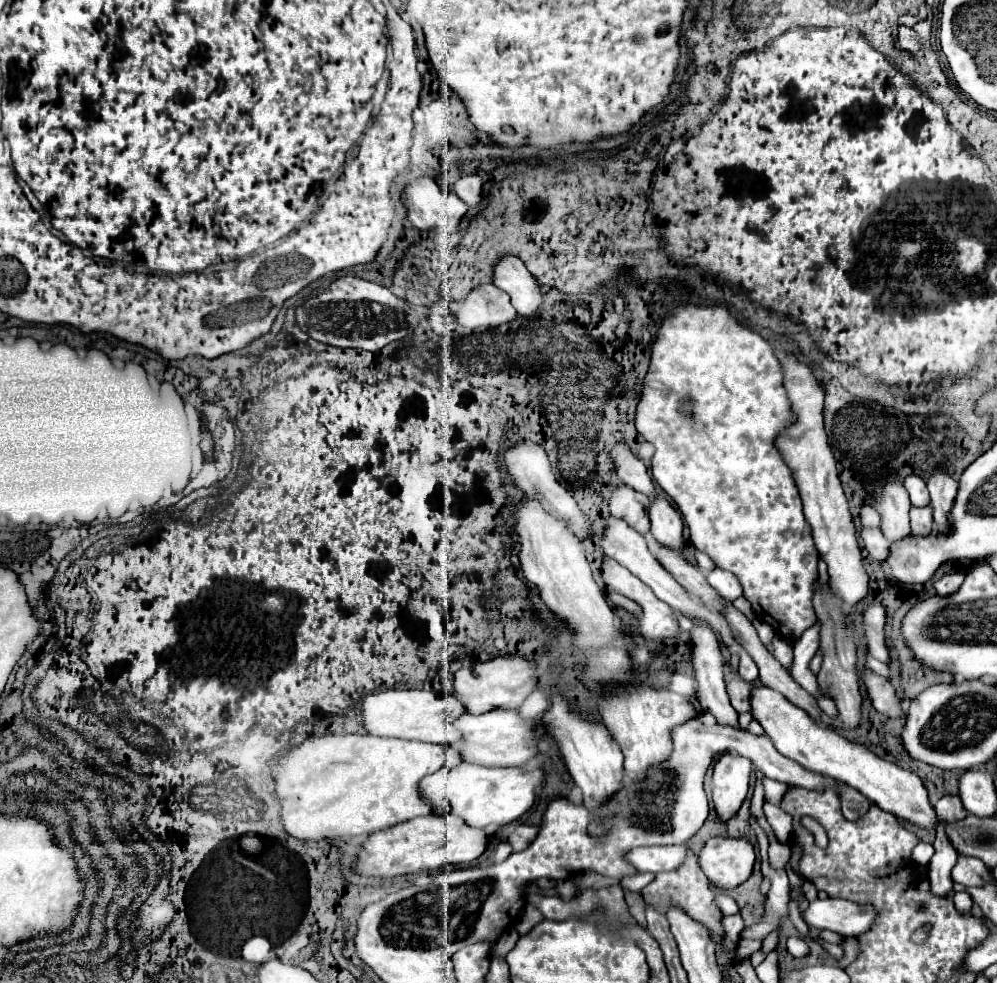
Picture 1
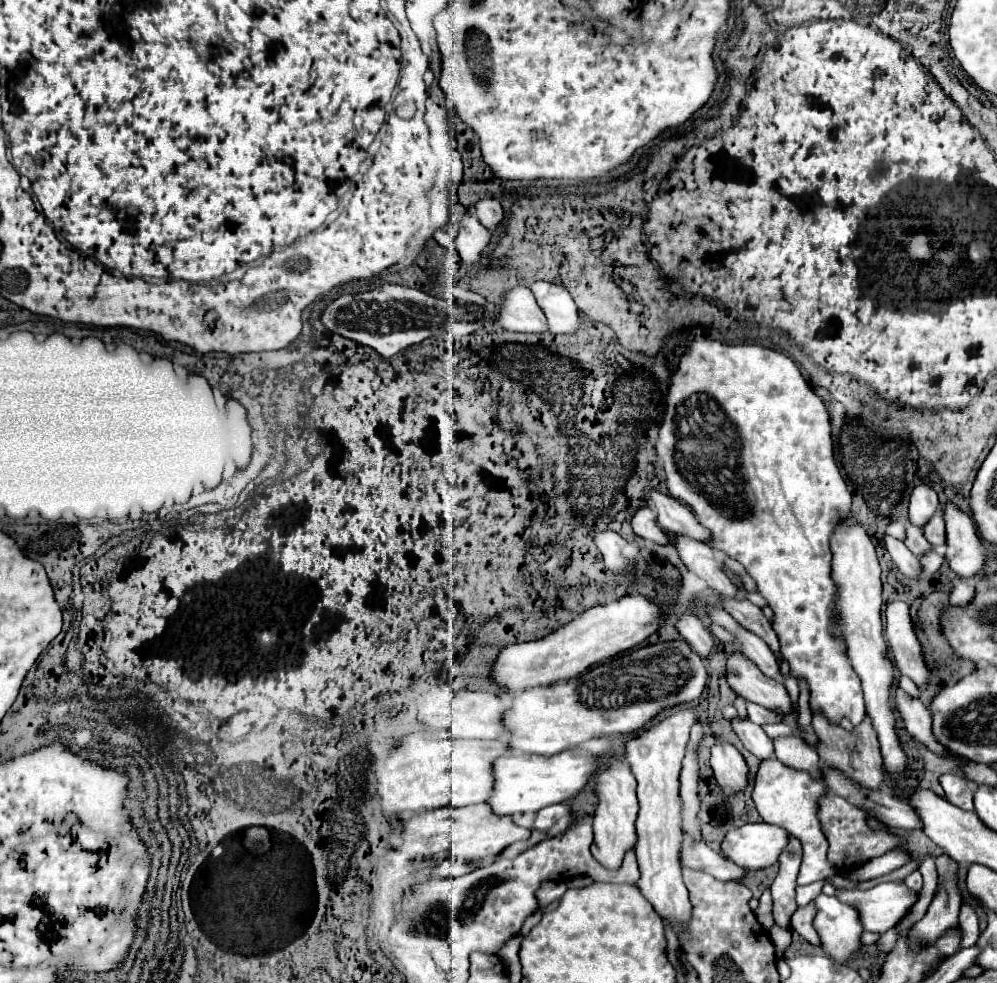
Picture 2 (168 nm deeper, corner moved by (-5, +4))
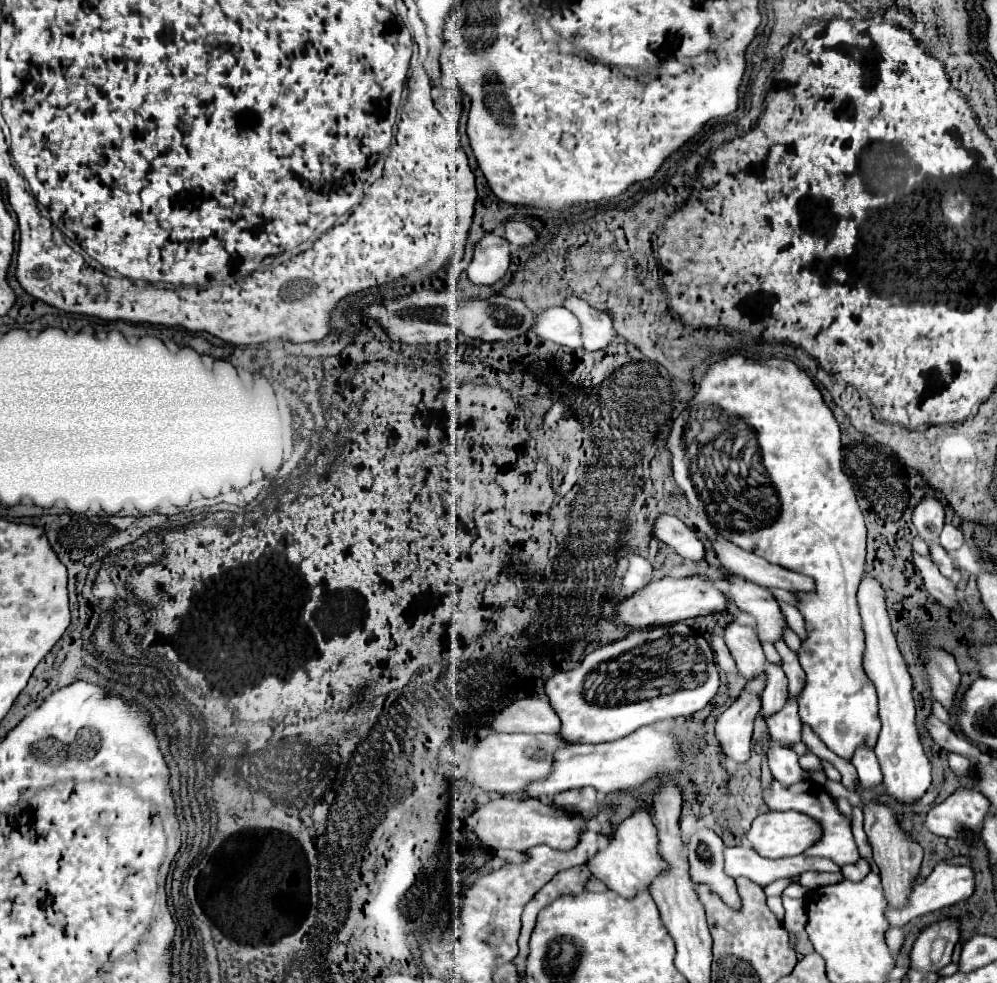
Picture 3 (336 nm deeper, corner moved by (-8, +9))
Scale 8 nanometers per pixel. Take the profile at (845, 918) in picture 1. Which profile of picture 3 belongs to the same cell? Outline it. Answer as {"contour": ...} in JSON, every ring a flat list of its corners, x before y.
{"contour":[[941,862,935,866,931,876,923,884,915,884,915,888,909,896,907,908,899,908,899,910,887,908,887,920,891,926,903,926,909,920,923,916,927,912,935,912,935,910,941,910,945,906,953,906,957,902,963,902,969,896,973,896,973,892,975,892,975,872,971,866,959,866,959,864,955,866,955,864,943,864]]}

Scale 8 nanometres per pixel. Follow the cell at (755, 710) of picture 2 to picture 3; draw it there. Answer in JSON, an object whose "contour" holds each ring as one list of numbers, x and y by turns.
{"contour":[[787,700,785,708,779,714,771,716,771,720,767,720,767,728,779,746,791,748,791,746,799,744,803,724,797,714,797,704,791,704,791,700]]}

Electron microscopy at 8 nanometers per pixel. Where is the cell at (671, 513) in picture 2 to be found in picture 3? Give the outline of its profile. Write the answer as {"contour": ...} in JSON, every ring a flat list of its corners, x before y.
{"contour":[[711,538,713,548,717,552,717,558,721,560,721,564,725,568,729,568,731,572,759,584,765,588,783,588,787,592,813,592,815,590,815,580,799,574,799,572,791,572,783,566,771,564,767,560,763,560,761,556,755,556,753,552,745,552,743,548,731,544,731,542,721,542,717,538]]}

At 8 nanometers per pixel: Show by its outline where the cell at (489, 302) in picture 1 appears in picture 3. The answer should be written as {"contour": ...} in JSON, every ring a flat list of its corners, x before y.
{"contour":[[551,308,539,314,539,324,533,328,537,336,569,346,569,348,583,348,581,338,581,324,573,312,567,308]]}

